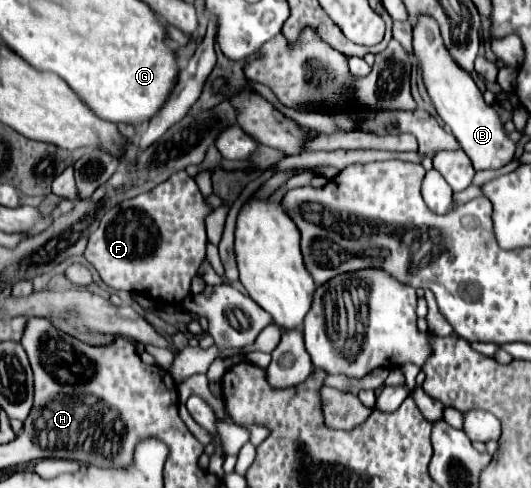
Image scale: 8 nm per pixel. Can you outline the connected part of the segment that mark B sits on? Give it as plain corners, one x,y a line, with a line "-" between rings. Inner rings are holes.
419,17
417,27
413,27
413,53
423,69
423,81
431,101
437,107
439,117
445,125
451,127
451,133
459,141
461,149
469,155
473,167
477,171
485,169
501,169
515,157
515,143
507,137
503,121
499,113
485,103
481,91
469,73
465,73
449,55
439,35
439,27
431,17

